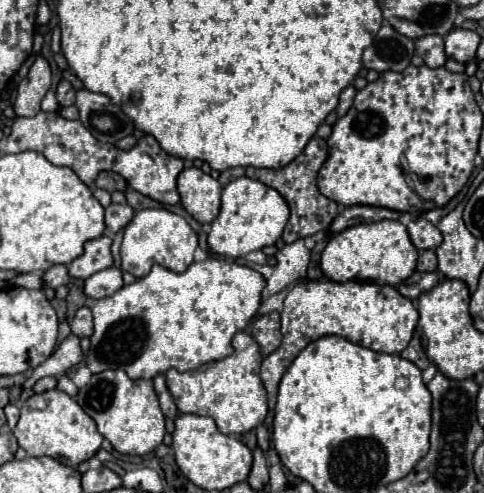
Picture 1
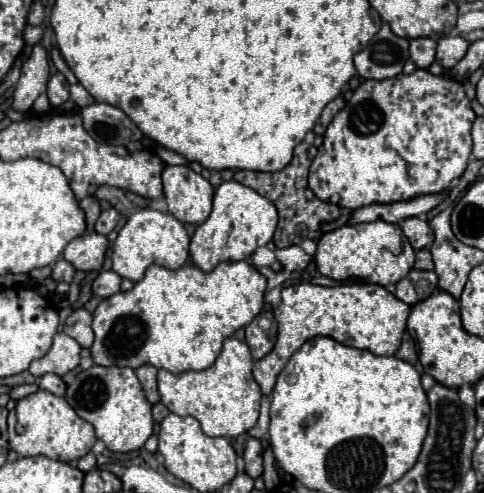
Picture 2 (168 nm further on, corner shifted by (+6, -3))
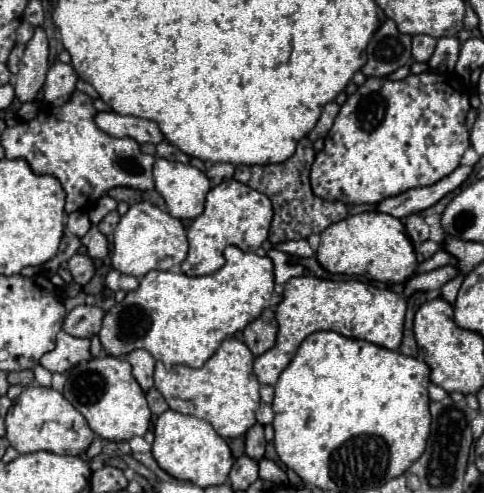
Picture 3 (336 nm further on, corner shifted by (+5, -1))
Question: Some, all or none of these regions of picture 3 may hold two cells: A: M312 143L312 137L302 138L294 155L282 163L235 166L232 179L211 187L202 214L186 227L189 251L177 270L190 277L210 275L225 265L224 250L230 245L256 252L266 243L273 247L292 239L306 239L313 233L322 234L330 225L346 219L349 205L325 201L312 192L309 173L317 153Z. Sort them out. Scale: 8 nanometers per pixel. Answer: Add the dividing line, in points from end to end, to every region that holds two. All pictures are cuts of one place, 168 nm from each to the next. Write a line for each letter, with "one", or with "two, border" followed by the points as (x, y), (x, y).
A: two, border (233, 178), (262, 192), (269, 199), (273, 214), (270, 218), (266, 237), (267, 242)

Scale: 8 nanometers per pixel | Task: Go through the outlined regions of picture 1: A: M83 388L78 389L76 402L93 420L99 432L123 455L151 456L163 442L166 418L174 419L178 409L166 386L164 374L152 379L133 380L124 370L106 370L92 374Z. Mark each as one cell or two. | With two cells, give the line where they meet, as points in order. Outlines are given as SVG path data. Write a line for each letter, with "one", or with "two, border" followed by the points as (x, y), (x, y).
A: two, border (152, 379), (159, 407), (166, 417)

